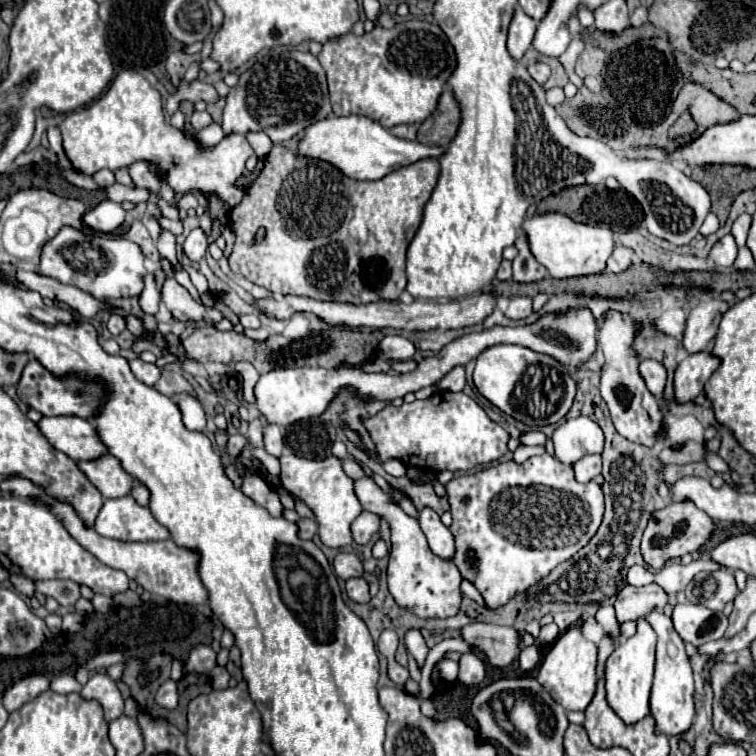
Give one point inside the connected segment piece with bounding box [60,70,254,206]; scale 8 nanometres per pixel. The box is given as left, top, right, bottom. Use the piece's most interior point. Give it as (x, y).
(126, 124)

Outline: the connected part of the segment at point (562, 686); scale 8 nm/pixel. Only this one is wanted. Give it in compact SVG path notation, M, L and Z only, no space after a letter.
M568 628L546 652L538 682L566 710L584 710L592 700L592 692L596 692L596 644L586 640L578 628Z

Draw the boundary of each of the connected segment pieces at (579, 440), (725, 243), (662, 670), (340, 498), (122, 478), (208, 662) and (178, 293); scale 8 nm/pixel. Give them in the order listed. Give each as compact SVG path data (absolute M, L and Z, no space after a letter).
M588 416L564 420L552 434L556 458L566 464L574 464L586 454L602 454L604 432Z
M726 234L726 236L722 236L722 238L712 246L712 250L710 250L710 260L712 260L716 266L720 266L720 268L730 268L732 262L734 262L734 258L736 258L736 254L738 254L736 242L734 242L732 234Z
M654 610L646 616L646 620L652 624L654 632L658 634L656 674L654 674L652 694L650 694L650 712L654 716L654 730L656 734L664 734L664 736L682 736L690 730L696 716L694 678L692 678L690 660L684 652L684 642L680 640L680 636L676 636L676 630L672 628L672 620L668 616Z
M284 450L280 456L280 464L282 464L282 474L280 474L282 486L290 494L300 498L314 512L314 516L318 520L318 536L320 536L322 544L328 548L350 546L352 544L350 524L362 512L362 508L360 508L360 502L356 500L356 494L352 488L354 480L350 480L344 474L342 462L336 456L328 456L324 460L306 460L306 458L292 454L290 450Z
M110 454L102 456L100 460L78 462L78 466L84 474L88 472L88 480L104 494L104 498L122 498L132 490L134 478L126 474L122 462Z
M198 644L190 650L190 658L186 662L188 672L198 672L198 674L208 674L216 666L216 652L210 646Z
M162 260L162 268L166 272L166 282L162 286L162 302L176 320L182 320L182 322L194 320L194 322L210 322L210 324L216 324L222 320L222 314L216 308L208 308L208 306L196 302L188 294L188 290L182 288L174 280L168 260Z

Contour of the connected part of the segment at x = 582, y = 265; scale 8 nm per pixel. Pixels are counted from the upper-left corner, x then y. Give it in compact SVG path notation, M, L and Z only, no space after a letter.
M560 212L534 214L524 220L522 230L528 238L532 256L548 270L552 278L572 278L572 276L588 276L588 274L604 272L606 260L614 248L610 226L607 224L591 226L574 222L572 218Z

